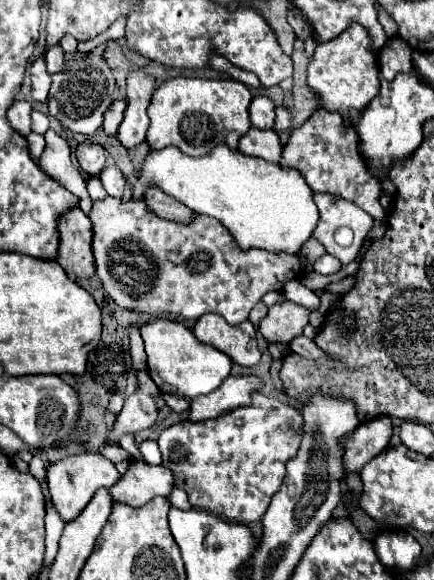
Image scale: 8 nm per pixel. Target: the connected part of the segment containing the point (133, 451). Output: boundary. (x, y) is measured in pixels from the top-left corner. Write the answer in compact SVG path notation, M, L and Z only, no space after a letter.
M124 435L119 440L119 445L127 450L132 458L143 461L138 445L135 443L134 436Z

